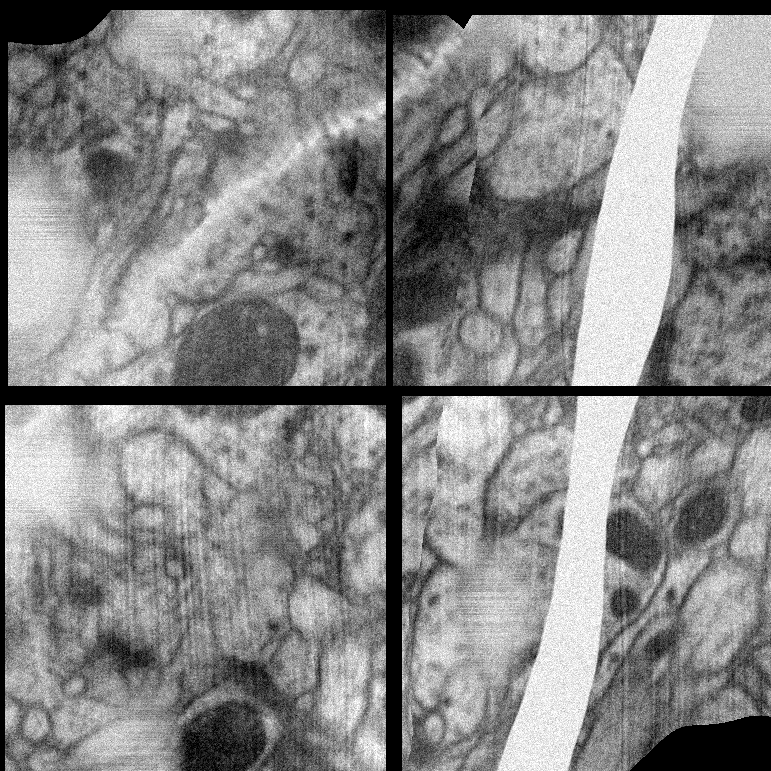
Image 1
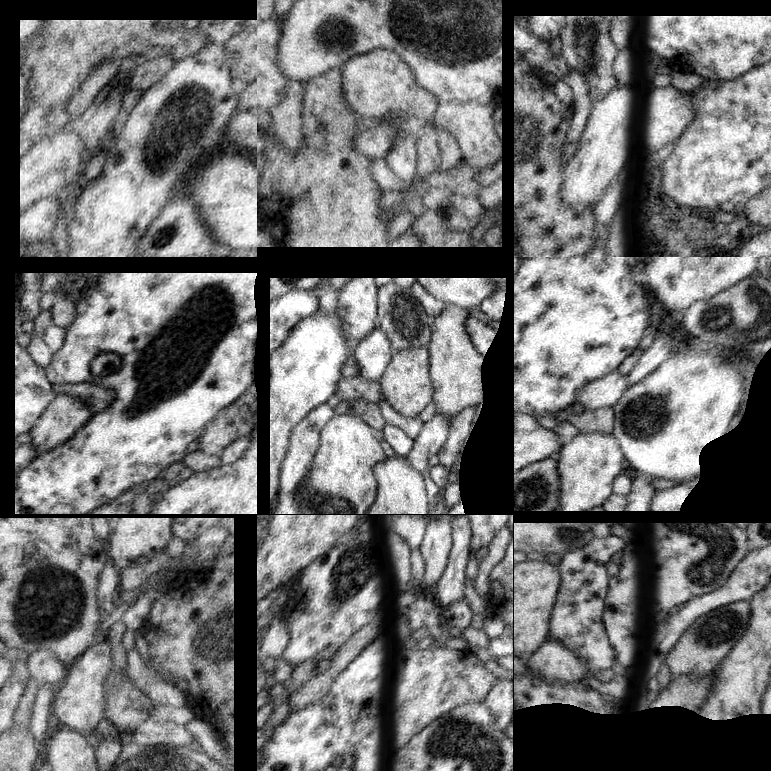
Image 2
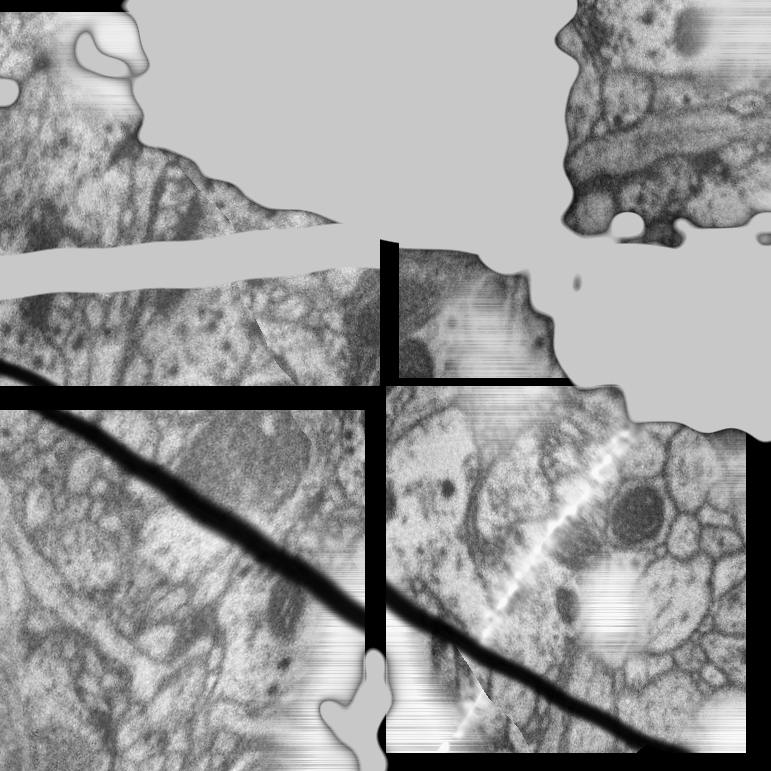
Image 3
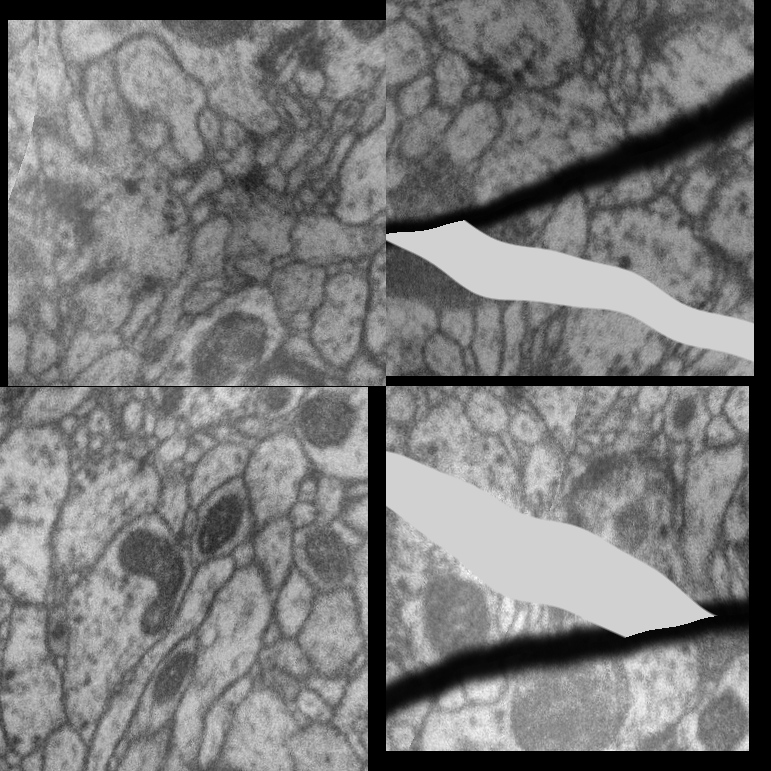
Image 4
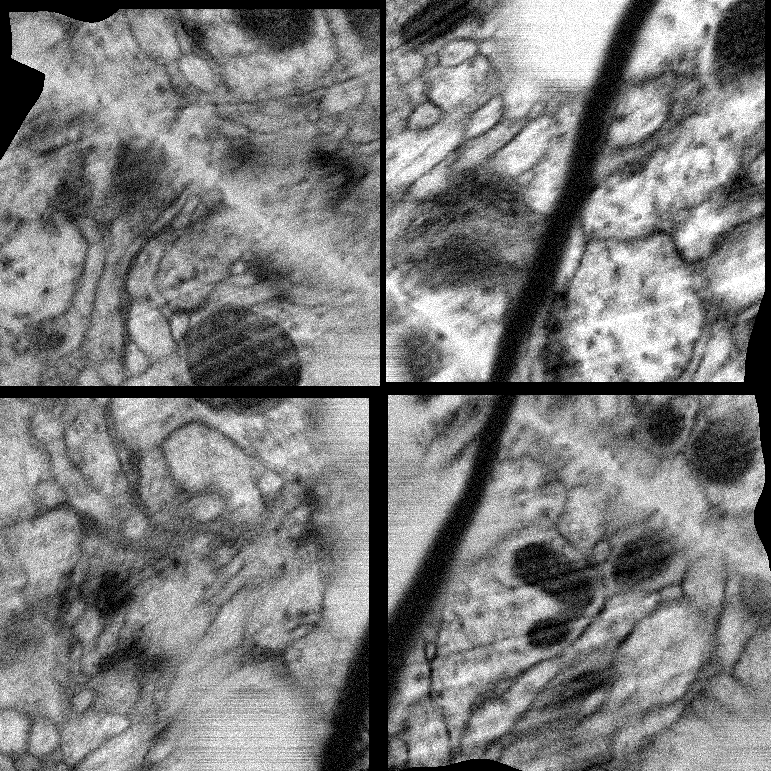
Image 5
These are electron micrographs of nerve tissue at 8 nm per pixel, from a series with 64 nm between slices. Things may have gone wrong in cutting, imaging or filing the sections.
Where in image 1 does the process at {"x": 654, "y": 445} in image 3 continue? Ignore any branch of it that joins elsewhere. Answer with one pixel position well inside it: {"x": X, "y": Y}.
{"x": 712, "y": 457}

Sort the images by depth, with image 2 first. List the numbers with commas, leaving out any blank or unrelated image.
2, 4, 5, 1, 3

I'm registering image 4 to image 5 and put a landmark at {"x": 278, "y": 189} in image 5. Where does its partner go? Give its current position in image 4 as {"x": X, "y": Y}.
{"x": 634, "y": 498}

